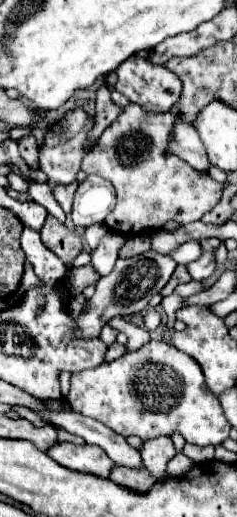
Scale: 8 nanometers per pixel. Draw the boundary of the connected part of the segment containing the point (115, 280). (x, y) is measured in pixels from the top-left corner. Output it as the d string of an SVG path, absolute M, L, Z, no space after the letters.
M142 253L130 259L118 259L112 273L100 277L100 281L96 283L96 293L92 295L92 299L88 299L82 315L76 319L80 335L98 337L100 329L106 325L108 319L116 315L136 315L142 309L146 309L150 297L156 295L170 281L172 273L174 273L174 261L168 255Z

